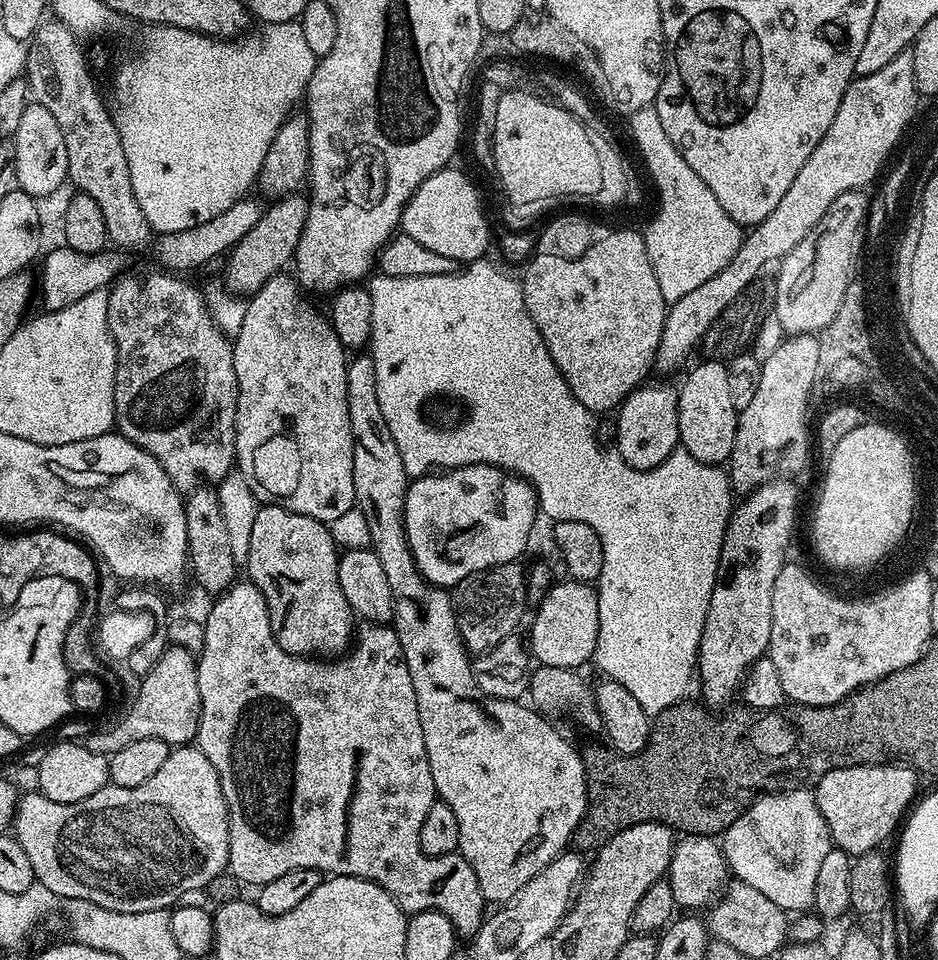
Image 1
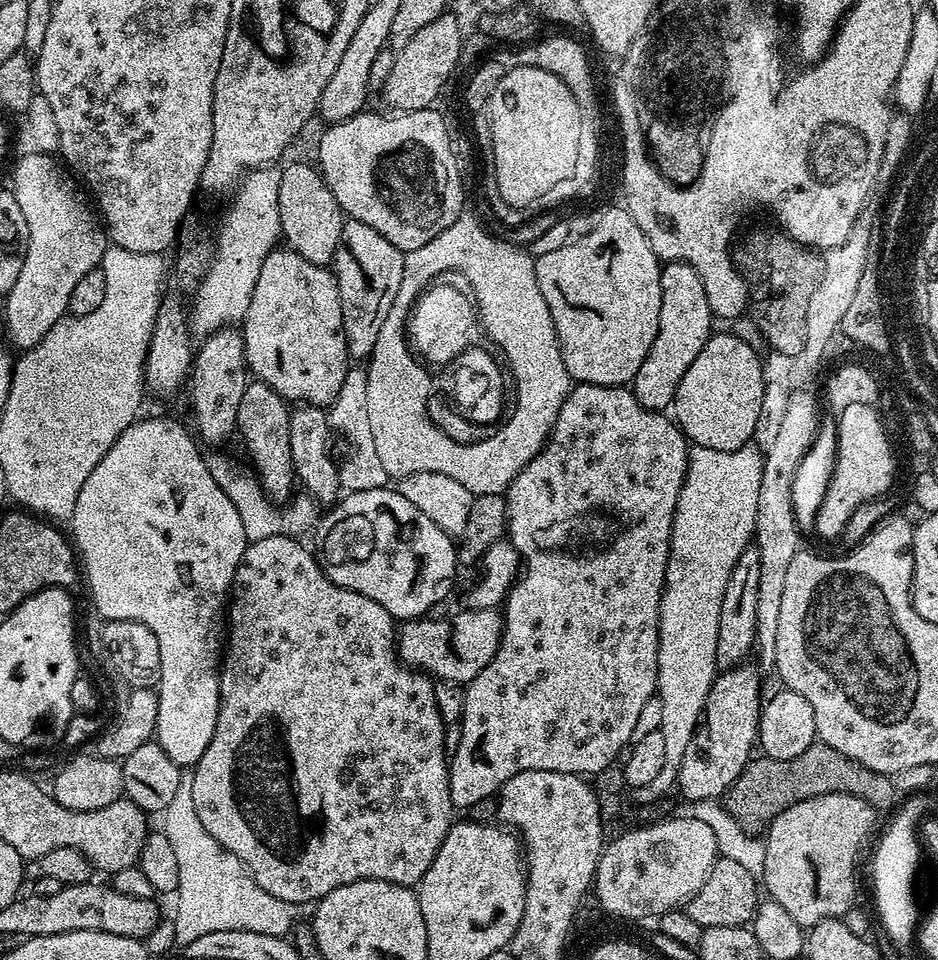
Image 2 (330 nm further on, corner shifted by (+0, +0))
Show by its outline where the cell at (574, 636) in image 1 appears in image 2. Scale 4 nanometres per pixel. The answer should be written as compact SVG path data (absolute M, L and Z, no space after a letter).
M468 608L449 620L417 618L401 623L398 628L398 651L405 664L425 673L431 673L437 681L467 686L494 658L500 648L500 635L504 632L504 617L494 608Z

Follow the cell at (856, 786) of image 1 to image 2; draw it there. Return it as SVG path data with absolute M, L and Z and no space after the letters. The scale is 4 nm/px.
M822 794L818 798L806 798L802 802L794 802L794 806L790 806L786 810L782 810L782 814L778 814L772 819L771 824L766 829L766 835L763 837L765 846L765 864L762 884L768 887L767 895L771 899L778 902L778 906L782 906L790 913L790 918L794 918L794 922L798 922L800 927L807 930L813 924L822 922L823 920L835 920L843 918L857 903L856 900L856 859L860 856L860 847L864 844L864 839L872 832L872 827L876 824L877 809L870 807L865 800L850 794Z

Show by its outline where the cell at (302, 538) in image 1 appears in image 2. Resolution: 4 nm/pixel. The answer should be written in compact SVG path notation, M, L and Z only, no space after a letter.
M253 379L242 390L242 402L238 402L236 432L248 447L251 467L260 482L260 489L273 502L288 502L292 487L297 487L298 477L290 458L290 404L266 382Z

